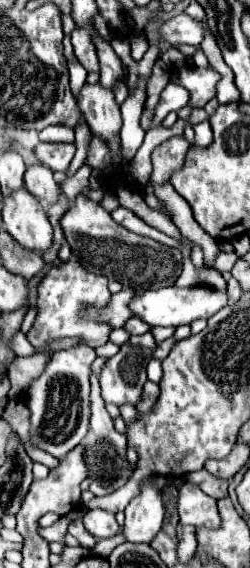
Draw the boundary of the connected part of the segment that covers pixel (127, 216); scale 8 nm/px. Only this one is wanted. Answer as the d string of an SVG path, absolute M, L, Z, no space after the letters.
M120 206L120 208L116 208L116 210L112 212L112 218L114 218L114 222L118 222L120 226L124 226L124 228L130 230L130 232L136 232L136 234L142 234L142 236L148 236L148 238L154 238L154 240L158 240L158 242L162 242L162 244L168 244L168 246L174 246L174 248L180 246L174 238L170 238L170 236L166 236L164 232L148 226L148 224L146 224L144 220L140 220L132 210L126 210L126 208Z

